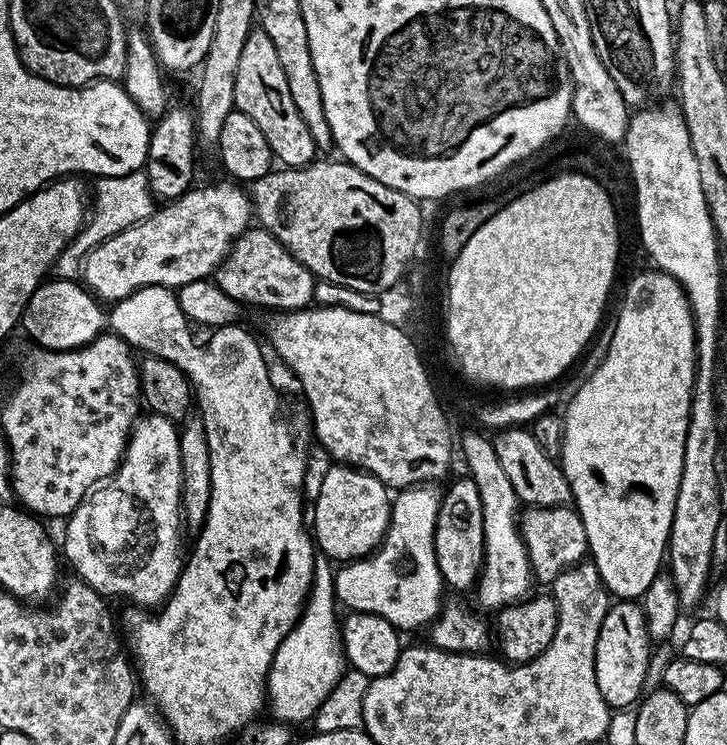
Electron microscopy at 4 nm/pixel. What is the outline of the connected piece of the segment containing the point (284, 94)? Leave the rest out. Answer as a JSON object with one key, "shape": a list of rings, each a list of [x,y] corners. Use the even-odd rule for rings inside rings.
{"shape":[[[254,30],[246,38],[246,46],[242,46],[242,58],[238,61],[238,74],[234,82],[235,111],[246,114],[262,130],[262,138],[270,146],[273,157],[283,167],[304,168],[317,159],[318,149],[314,138],[310,136],[310,129],[306,122],[302,122],[302,114],[298,114],[294,106],[294,98],[290,98],[290,86],[286,86],[286,74],[278,62],[278,50],[274,50],[274,42],[262,30]]]}

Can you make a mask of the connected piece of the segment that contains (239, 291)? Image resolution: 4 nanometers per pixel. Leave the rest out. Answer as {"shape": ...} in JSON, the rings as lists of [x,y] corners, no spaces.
{"shape":[[[249,227],[232,244],[228,256],[214,273],[214,283],[237,302],[261,304],[264,308],[293,312],[295,308],[307,308],[313,303],[318,281],[312,272],[274,238],[265,228]]]}

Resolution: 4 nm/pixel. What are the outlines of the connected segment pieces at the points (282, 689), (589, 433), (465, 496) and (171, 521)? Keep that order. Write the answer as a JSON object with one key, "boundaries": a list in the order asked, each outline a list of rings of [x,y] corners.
{"boundaries":[[[[317,554],[314,558],[314,566],[316,569],[314,570],[314,574],[312,575],[312,590],[308,593],[308,599],[304,602],[304,611],[300,613],[299,620],[296,621],[296,625],[290,630],[290,634],[286,634],[286,638],[280,645],[278,646],[278,650],[274,654],[274,658],[272,659],[272,668],[268,672],[268,683],[266,685],[266,700],[270,705],[270,712],[272,708],[272,712],[277,721],[282,724],[287,724],[289,726],[297,726],[296,724],[300,724],[303,720],[306,722],[311,721],[313,717],[316,715],[316,711],[319,710],[319,707],[322,706],[323,700],[327,697],[328,694],[335,688],[335,684],[339,682],[341,676],[346,671],[346,661],[344,659],[344,646],[340,639],[340,630],[341,625],[338,621],[338,616],[336,620],[336,608],[338,609],[338,597],[336,594],[336,572],[334,571],[333,561],[329,560],[327,556],[323,554]]],[[[651,270],[652,272],[644,272],[641,276],[636,276],[628,284],[628,289],[624,292],[624,301],[620,304],[620,313],[616,316],[616,325],[612,328],[612,337],[608,340],[608,349],[604,352],[604,361],[593,370],[588,376],[588,381],[577,390],[572,396],[572,401],[568,404],[568,409],[563,409],[562,415],[564,418],[564,445],[558,457],[560,468],[566,474],[566,482],[570,482],[570,490],[572,491],[572,500],[577,512],[580,513],[582,522],[586,526],[586,538],[588,539],[588,550],[590,553],[591,563],[595,564],[598,574],[602,574],[602,582],[607,586],[609,593],[613,597],[620,600],[635,601],[637,598],[643,597],[644,591],[650,586],[650,582],[654,582],[656,576],[661,575],[662,565],[666,560],[668,551],[668,535],[672,529],[674,522],[674,502],[678,498],[678,486],[682,478],[682,462],[684,461],[684,443],[686,442],[686,430],[688,429],[688,419],[690,418],[690,406],[692,405],[692,387],[694,386],[694,378],[696,377],[696,327],[694,326],[694,318],[690,310],[690,302],[688,295],[684,292],[683,285],[679,284],[674,277],[666,272],[659,270]]],[[[471,478],[463,479],[443,489],[434,526],[434,554],[438,558],[440,577],[449,589],[471,589],[480,579],[480,570],[484,567],[482,494],[478,494],[478,486]]],[[[144,414],[136,421],[136,425],[132,427],[132,435],[128,438],[128,445],[124,451],[124,459],[116,468],[114,475],[108,477],[103,484],[92,489],[87,496],[82,498],[82,502],[72,515],[67,517],[66,524],[68,529],[64,532],[64,548],[62,544],[62,556],[72,563],[72,568],[77,577],[85,580],[95,592],[103,594],[105,597],[125,596],[128,600],[133,600],[133,605],[144,606],[140,604],[156,604],[168,599],[173,588],[176,587],[176,580],[180,576],[182,567],[182,556],[180,560],[180,528],[182,532],[182,513],[180,510],[180,487],[182,486],[182,458],[178,450],[178,442],[180,434],[177,425],[173,421],[167,420],[165,416],[157,416],[155,414]]]]}

